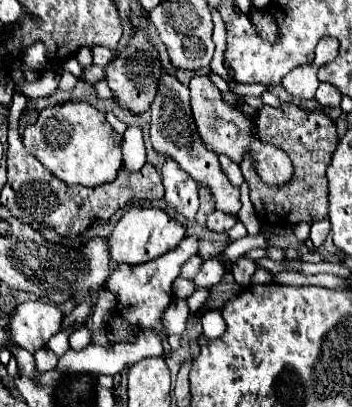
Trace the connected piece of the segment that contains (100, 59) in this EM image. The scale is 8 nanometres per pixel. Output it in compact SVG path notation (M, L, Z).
M93 47L93 63L95 63L95 65L105 67L105 65L109 65L115 57L117 57L115 51L109 51L109 49L105 49L105 47Z

